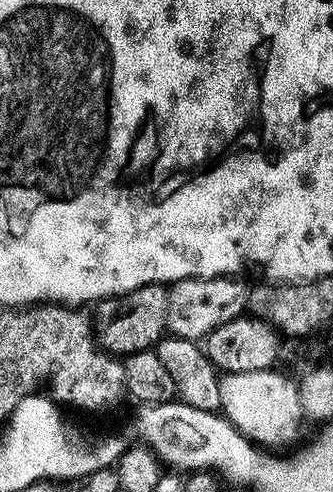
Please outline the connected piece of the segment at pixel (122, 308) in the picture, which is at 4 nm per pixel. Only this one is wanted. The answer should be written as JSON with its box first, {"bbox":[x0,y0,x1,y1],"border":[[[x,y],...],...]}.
{"bbox":[96,283,171,355],"border":[[[154,283],[102,300],[96,306],[100,342],[115,355],[132,355],[153,349],[169,329],[171,293],[164,284]]]}

